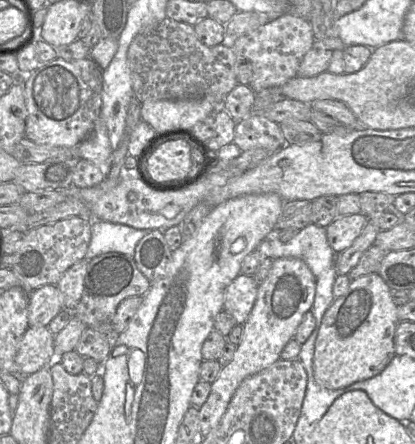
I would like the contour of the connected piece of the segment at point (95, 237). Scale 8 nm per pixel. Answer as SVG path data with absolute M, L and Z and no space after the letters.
M93 220L91 239L84 259L90 260L107 252L117 252L134 258L137 243L150 231L124 224Z

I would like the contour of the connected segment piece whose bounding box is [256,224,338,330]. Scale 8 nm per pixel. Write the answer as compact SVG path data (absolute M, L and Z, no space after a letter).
M310 224L299 230L293 238L284 242L281 240L280 235L286 230L287 229L273 229L260 242L256 251L261 253L265 258L298 258L303 260L310 268L316 280L316 293L310 310L315 317L315 330L321 324L325 312L334 301L333 284L338 276L335 266L335 258L337 254L328 243L326 229L324 227Z

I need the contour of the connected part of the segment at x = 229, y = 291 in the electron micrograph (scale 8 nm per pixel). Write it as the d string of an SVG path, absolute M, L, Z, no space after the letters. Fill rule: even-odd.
M238 275L224 290L224 311L231 314L238 325L247 320L257 297L259 282L251 275Z

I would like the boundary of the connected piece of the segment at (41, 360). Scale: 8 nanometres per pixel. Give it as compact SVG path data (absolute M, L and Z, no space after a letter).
M46 326L29 327L20 342L15 362L19 368L18 374L13 375L29 375L43 367L49 366L55 359L56 352L54 348L54 335Z

